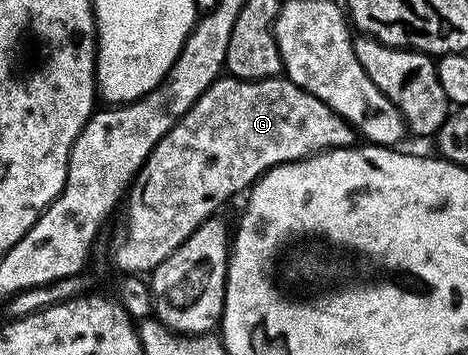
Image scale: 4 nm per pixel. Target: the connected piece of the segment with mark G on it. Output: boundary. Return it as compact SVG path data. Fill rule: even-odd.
M221 77L210 85L210 89L206 89L206 93L202 93L202 97L198 97L198 101L191 107L180 120L171 127L167 133L158 141L158 145L154 145L154 149L148 155L148 159L144 162L143 168L136 173L130 190L126 195L126 204L128 203L128 220L124 223L124 232L120 235L120 240L116 243L116 248L112 251L112 259L116 262L116 267L120 273L127 273L129 276L139 276L141 273L151 273L158 264L166 261L166 257L170 257L170 253L174 253L174 249L178 249L178 245L182 245L190 237L190 233L194 233L198 228L210 218L217 214L216 211L223 205L227 199L232 199L236 194L247 192L252 184L265 175L272 167L277 167L283 163L293 163L299 159L309 159L312 155L320 155L323 151L333 151L334 149L342 149L343 147L355 147L358 143L356 128L347 123L341 115L334 113L334 109L330 109L330 105L326 105L326 101L322 101L318 97L314 97L310 93L306 93L298 85L291 83L286 77L277 77L275 79L237 79L235 77Z

